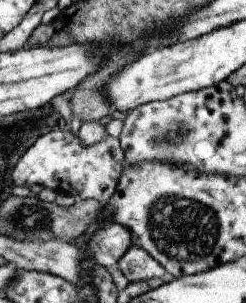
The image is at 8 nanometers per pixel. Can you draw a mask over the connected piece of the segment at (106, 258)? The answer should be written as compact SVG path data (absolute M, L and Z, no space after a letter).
M102 224L88 240L92 261L110 269L132 245L129 231L120 224Z

